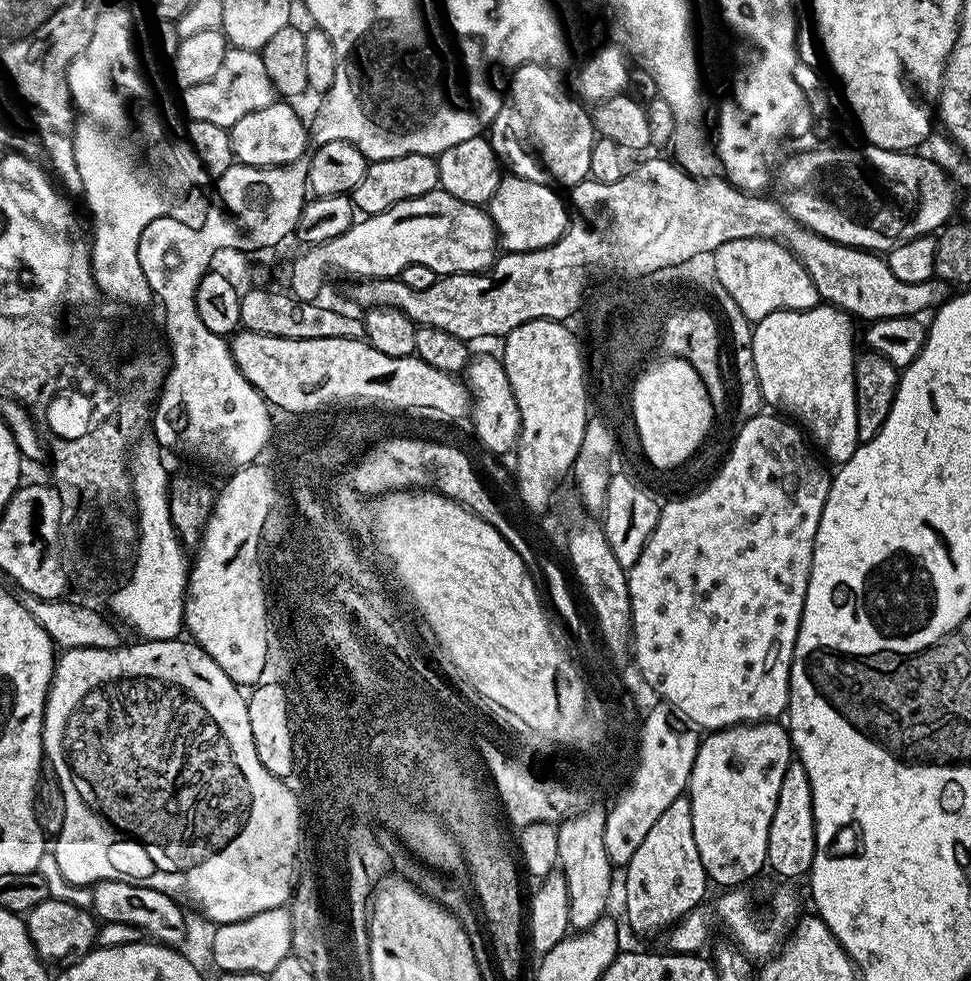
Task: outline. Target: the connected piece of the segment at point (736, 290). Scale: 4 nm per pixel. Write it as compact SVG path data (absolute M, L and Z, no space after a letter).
M779 240L726 242L716 251L714 260L716 260L716 269L714 269L716 280L722 282L722 286L726 286L730 298L734 298L734 302L738 302L738 310L742 310L742 314L749 322L766 318L768 312L797 312L815 308L820 300L818 290L814 290L812 276L802 266L802 262L798 262L796 255L786 246L782 246Z

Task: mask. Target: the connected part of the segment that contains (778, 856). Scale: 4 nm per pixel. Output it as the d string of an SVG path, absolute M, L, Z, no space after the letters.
M798 762L786 766L786 774L782 774L782 786L778 786L778 806L774 806L774 818L770 818L770 838L766 846L768 855L767 867L773 868L780 876L792 880L795 876L807 877L812 871L814 854L816 853L816 823L814 822L814 802L810 794L810 778L806 770Z

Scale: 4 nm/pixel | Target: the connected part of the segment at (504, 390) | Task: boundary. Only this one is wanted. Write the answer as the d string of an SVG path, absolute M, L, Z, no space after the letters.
M480 352L468 360L462 372L463 379L468 386L470 397L470 421L485 453L497 458L511 453L516 446L516 439L520 436L520 415L516 406L516 399L510 390L506 378L503 359L499 355L491 356L488 352Z

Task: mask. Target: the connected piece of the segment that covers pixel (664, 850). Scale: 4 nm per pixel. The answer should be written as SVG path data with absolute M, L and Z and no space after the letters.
M687 795L679 796L650 826L650 834L638 846L634 858L623 869L624 908L628 911L628 924L636 932L667 930L692 908L701 907L710 881L698 858L694 846L692 807Z

